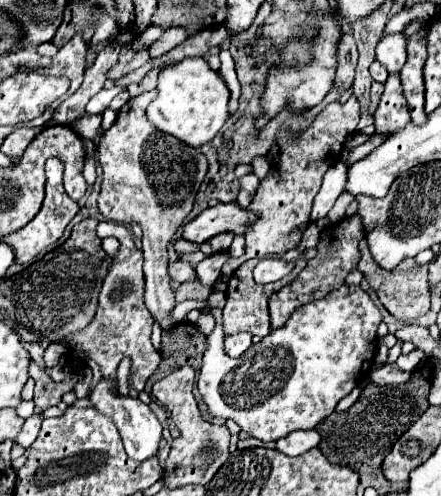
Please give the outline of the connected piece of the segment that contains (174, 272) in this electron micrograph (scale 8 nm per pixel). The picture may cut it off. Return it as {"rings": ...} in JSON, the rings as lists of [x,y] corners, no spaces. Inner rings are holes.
{"rings":[[[177,260],[177,262],[169,264],[169,276],[171,276],[175,282],[179,282],[179,284],[197,280],[197,274],[195,274],[195,270],[191,268],[191,264],[189,264],[189,262],[183,262],[183,260]]]}

